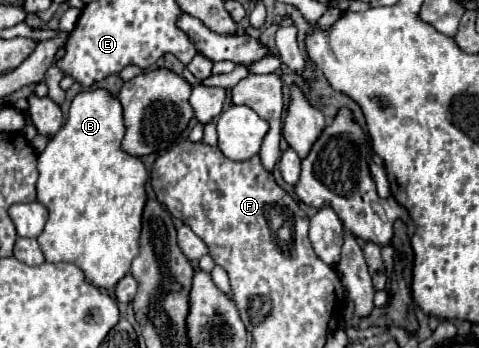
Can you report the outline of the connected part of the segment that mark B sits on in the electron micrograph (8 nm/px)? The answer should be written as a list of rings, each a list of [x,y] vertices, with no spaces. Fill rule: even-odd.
[[[96,88],[92,92],[80,92],[72,100],[66,124],[48,142],[46,150],[38,156],[38,172],[40,172],[38,184],[36,184],[38,202],[42,202],[50,212],[46,226],[44,226],[42,234],[38,236],[38,244],[40,244],[40,248],[42,248],[42,252],[44,252],[48,262],[72,262],[72,264],[76,264],[86,274],[86,280],[96,284],[98,288],[112,288],[120,278],[124,278],[128,274],[130,262],[138,254],[138,238],[140,238],[140,228],[142,228],[142,210],[146,206],[146,188],[144,186],[146,186],[146,180],[148,180],[148,172],[146,172],[146,168],[144,168],[140,158],[130,156],[128,152],[122,150],[122,138],[124,138],[124,124],[122,124],[122,104],[120,104],[120,100],[116,96],[112,96],[108,90],[104,90],[104,88]]]

